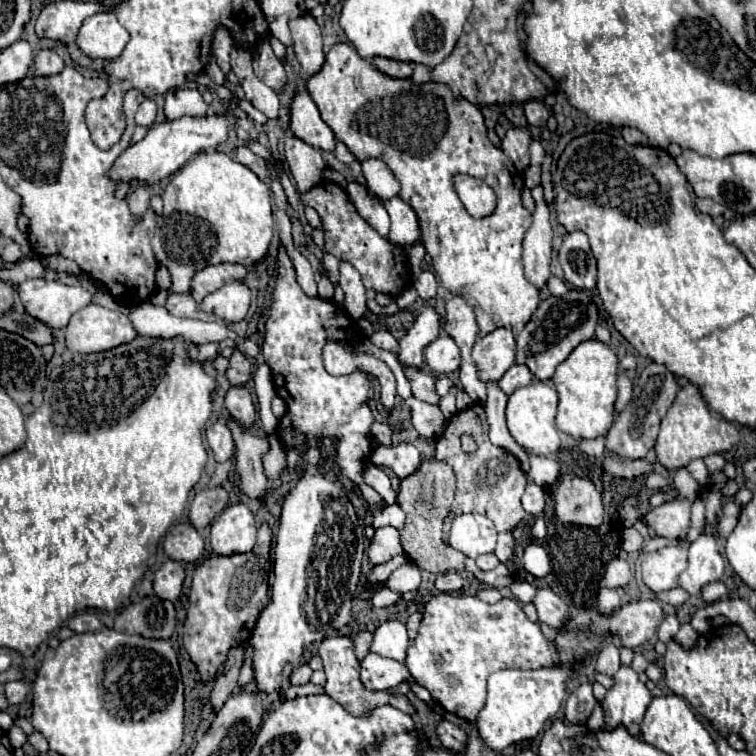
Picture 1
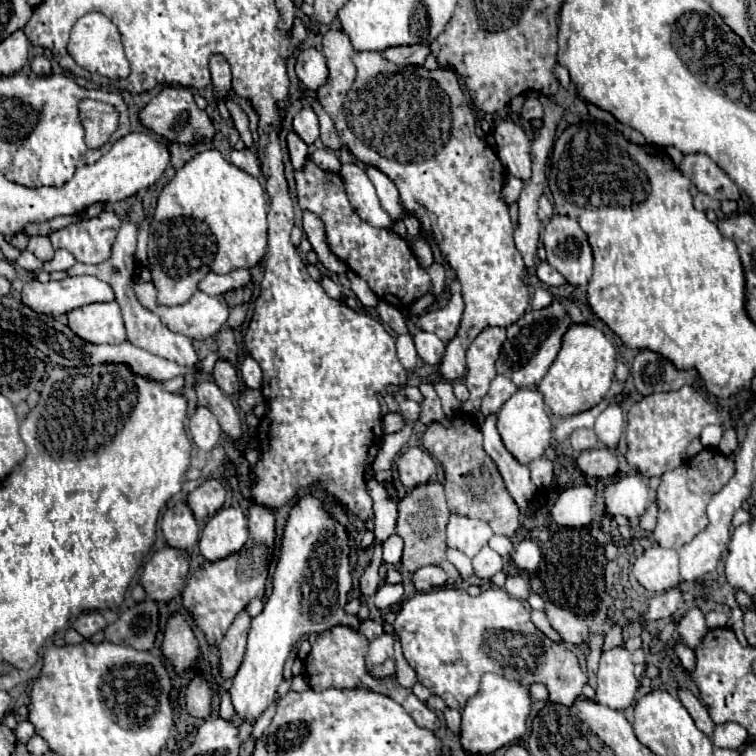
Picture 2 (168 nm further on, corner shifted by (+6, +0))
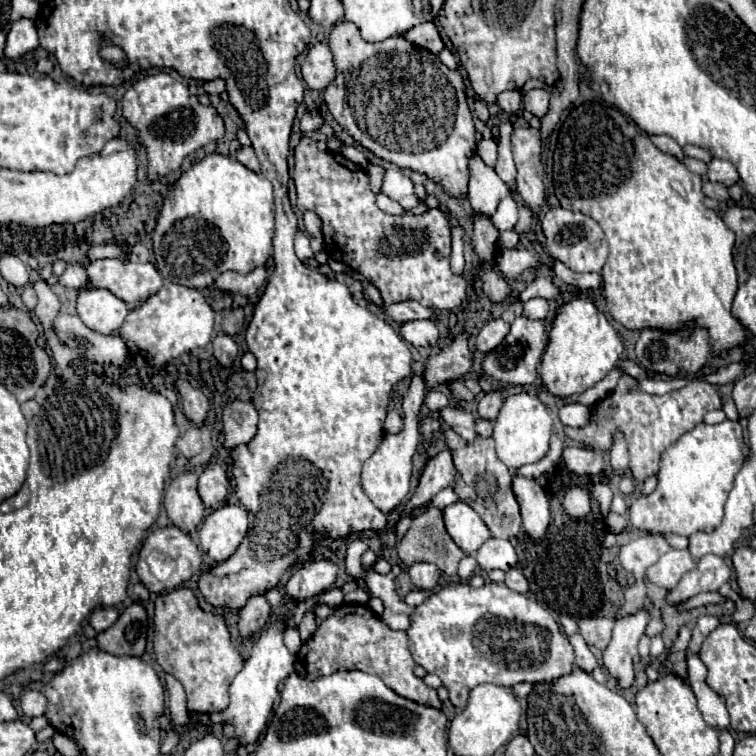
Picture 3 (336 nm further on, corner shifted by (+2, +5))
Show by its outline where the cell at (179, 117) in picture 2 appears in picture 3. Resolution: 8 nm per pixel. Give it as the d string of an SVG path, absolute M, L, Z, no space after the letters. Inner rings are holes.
M166 72L146 76L136 82L122 98L122 112L124 118L138 130L138 136L146 146L150 180L178 170L190 152L224 136L224 122L216 108L202 106L186 84Z

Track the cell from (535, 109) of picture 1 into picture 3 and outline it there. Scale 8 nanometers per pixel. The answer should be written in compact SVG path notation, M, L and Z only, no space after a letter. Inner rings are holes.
M532 90L532 92L524 94L522 102L524 102L524 108L538 118L542 118L548 110L548 94L544 90Z

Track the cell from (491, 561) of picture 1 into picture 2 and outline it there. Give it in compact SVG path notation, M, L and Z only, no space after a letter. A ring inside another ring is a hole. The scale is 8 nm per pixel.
M486 545L486 547L480 549L480 553L478 553L476 557L472 557L472 565L474 565L476 577L480 577L480 579L490 579L490 577L496 575L498 571L502 571L504 561L502 561L502 557L500 557L496 551L492 551L492 549Z

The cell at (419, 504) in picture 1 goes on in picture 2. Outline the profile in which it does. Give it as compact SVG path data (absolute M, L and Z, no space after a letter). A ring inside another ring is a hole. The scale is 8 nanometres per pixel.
M432 481L428 485L416 487L410 491L402 501L400 501L400 515L396 523L396 533L404 539L404 555L402 555L402 569L408 573L414 573L416 569L424 565L438 565L446 571L450 579L458 577L458 571L454 569L452 563L446 559L446 523L448 523L450 511L446 507L446 497L444 497L444 487L438 481Z

